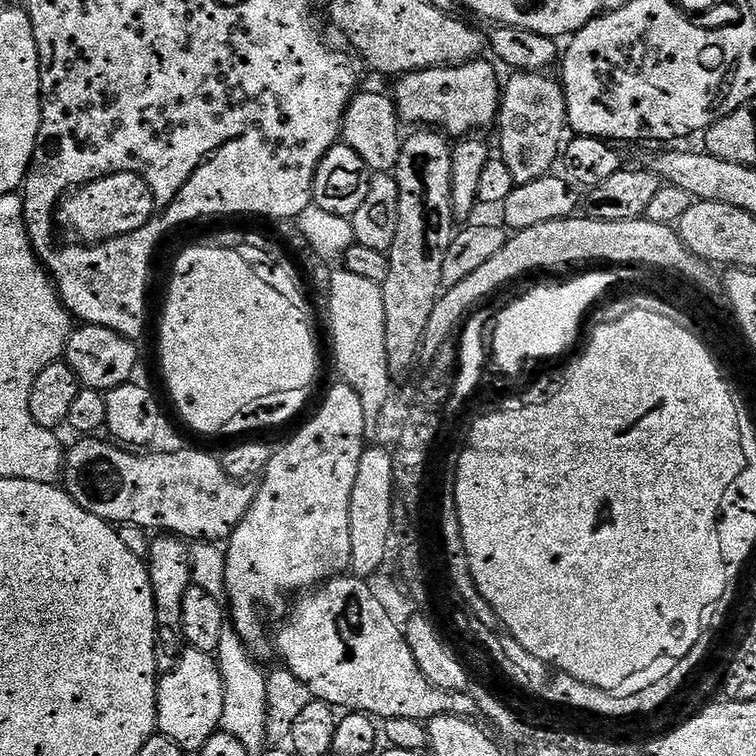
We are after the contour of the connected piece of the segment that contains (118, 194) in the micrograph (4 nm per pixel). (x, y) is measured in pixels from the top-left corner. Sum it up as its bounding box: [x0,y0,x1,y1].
[56,172,155,244]

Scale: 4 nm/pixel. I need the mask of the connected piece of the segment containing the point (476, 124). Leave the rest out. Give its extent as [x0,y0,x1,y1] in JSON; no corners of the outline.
[395,59,502,138]

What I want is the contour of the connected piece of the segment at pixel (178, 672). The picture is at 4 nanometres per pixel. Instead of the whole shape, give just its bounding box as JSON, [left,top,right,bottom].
[156,647,224,754]

